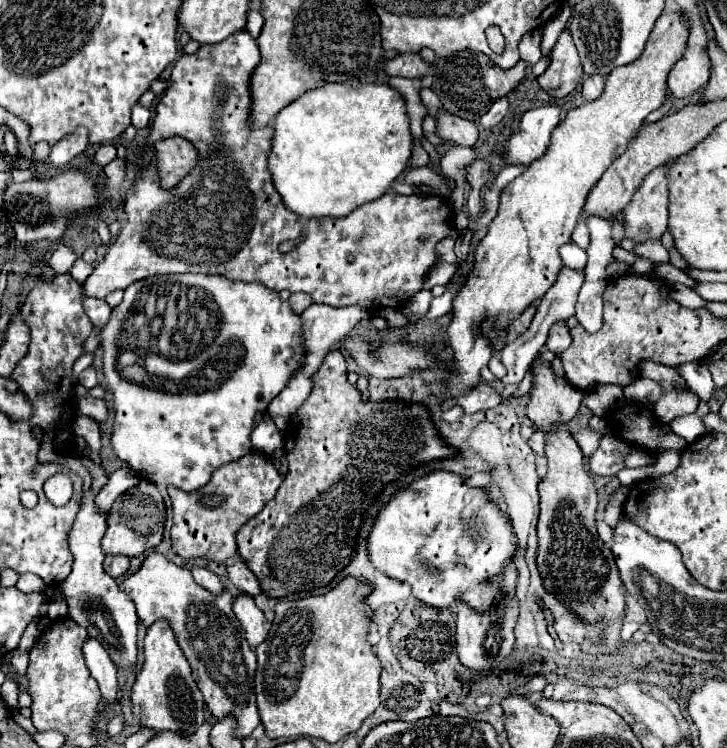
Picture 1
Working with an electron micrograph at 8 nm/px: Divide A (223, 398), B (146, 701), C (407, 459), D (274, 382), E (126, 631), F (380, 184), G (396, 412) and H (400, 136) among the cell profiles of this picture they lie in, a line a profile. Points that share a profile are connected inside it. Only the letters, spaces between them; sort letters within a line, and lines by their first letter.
A D
B
C G
E
F H

